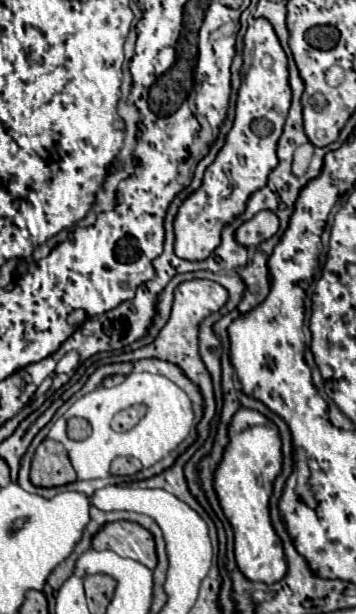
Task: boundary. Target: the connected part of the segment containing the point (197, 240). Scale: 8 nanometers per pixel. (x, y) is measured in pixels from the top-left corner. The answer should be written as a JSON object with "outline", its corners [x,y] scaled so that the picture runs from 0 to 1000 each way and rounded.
{"outline":[[[713,31],[685,60],[680,138],[663,164],[663,194],[629,243],[579,275],[567,305],[534,318],[489,360],[494,399],[489,409],[522,425],[584,422],[624,393],[624,373],[685,347],[708,314],[747,305],[758,279],[781,269],[781,226],[809,194],[820,145],[809,135],[809,93],[747,31]]]}

